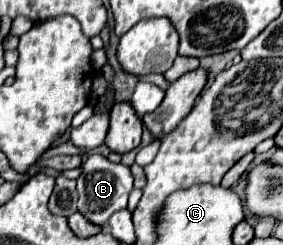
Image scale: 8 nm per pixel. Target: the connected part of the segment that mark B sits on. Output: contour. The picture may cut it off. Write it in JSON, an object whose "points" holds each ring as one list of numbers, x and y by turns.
{"points":[[90,154,86,158,86,162,82,164,82,176,78,178,78,194,80,194,78,212,88,222,104,226,114,212,126,208,132,188,134,188,134,178,132,178,132,172,128,166,112,164,110,160,106,160,100,154]]}

